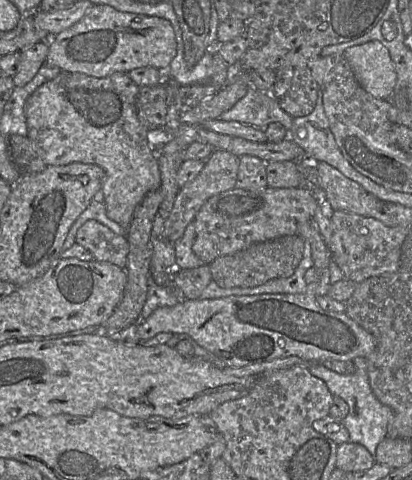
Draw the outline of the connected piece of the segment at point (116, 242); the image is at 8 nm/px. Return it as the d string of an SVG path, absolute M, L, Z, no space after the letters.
M95 220L84 223L77 231L76 243L87 249L98 262L108 262L121 269L126 268L129 244L126 237L119 236Z

